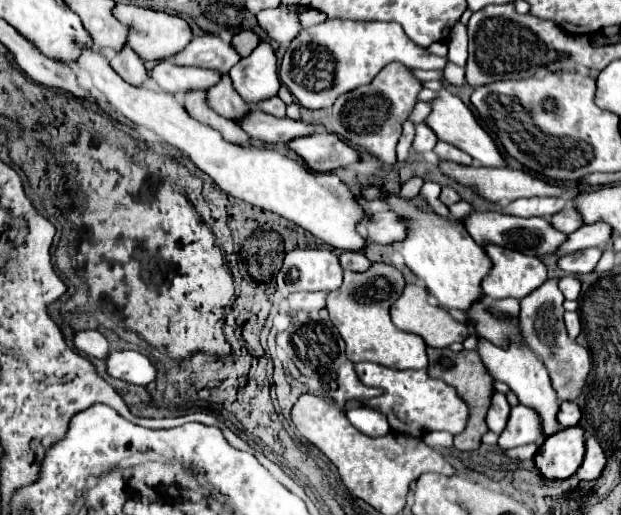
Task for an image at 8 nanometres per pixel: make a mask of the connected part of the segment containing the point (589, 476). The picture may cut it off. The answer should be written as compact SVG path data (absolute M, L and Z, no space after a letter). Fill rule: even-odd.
M587 436L587 448L585 448L585 458L583 464L577 470L577 476L581 480L595 480L601 476L601 470L605 466L605 454L601 444L597 442L595 436Z

